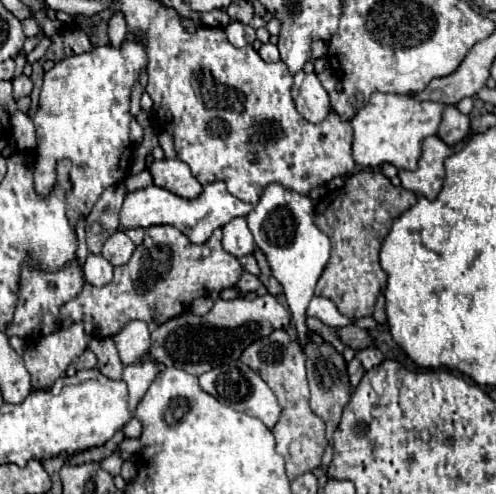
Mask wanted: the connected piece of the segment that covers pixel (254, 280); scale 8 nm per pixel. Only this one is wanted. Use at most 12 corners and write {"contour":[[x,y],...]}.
{"contour":[[249,272],[237,282],[243,292],[255,292],[261,280]]}

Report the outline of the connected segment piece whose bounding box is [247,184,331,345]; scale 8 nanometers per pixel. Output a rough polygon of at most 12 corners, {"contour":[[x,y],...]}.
{"contour":[[269,184],[247,214],[299,343],[329,260],[313,200]]}

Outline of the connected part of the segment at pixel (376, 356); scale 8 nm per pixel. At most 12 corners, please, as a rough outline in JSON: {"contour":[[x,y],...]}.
{"contour":[[379,348],[359,350],[357,356],[365,370],[385,360]]}

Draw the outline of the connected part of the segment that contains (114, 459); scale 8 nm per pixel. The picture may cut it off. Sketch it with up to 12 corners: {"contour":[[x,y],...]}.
{"contour":[[111,454],[101,462],[101,468],[111,476],[121,472],[119,454]]}

